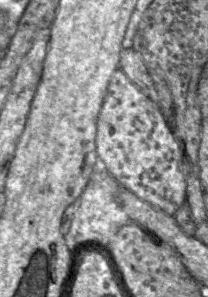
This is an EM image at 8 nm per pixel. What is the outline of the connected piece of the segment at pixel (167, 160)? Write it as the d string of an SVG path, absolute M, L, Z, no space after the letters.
M116 69L108 84L96 125L99 162L123 187L150 205L174 216L186 201L181 152L160 107Z

